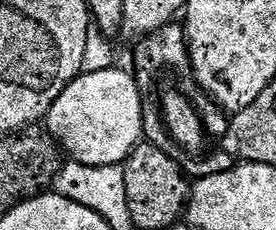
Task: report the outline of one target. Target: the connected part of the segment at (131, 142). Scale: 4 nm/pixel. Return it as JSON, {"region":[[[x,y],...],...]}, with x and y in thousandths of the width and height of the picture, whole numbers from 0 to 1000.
{"region":[[[413,287],[359,317],[297,313],[290,330],[275,330],[228,391],[228,409],[199,426],[170,509],[170,570],[207,613],[225,665],[330,730],[449,717],[453,691],[518,609],[511,400],[482,352],[486,317],[435,313],[431,296]]]}

